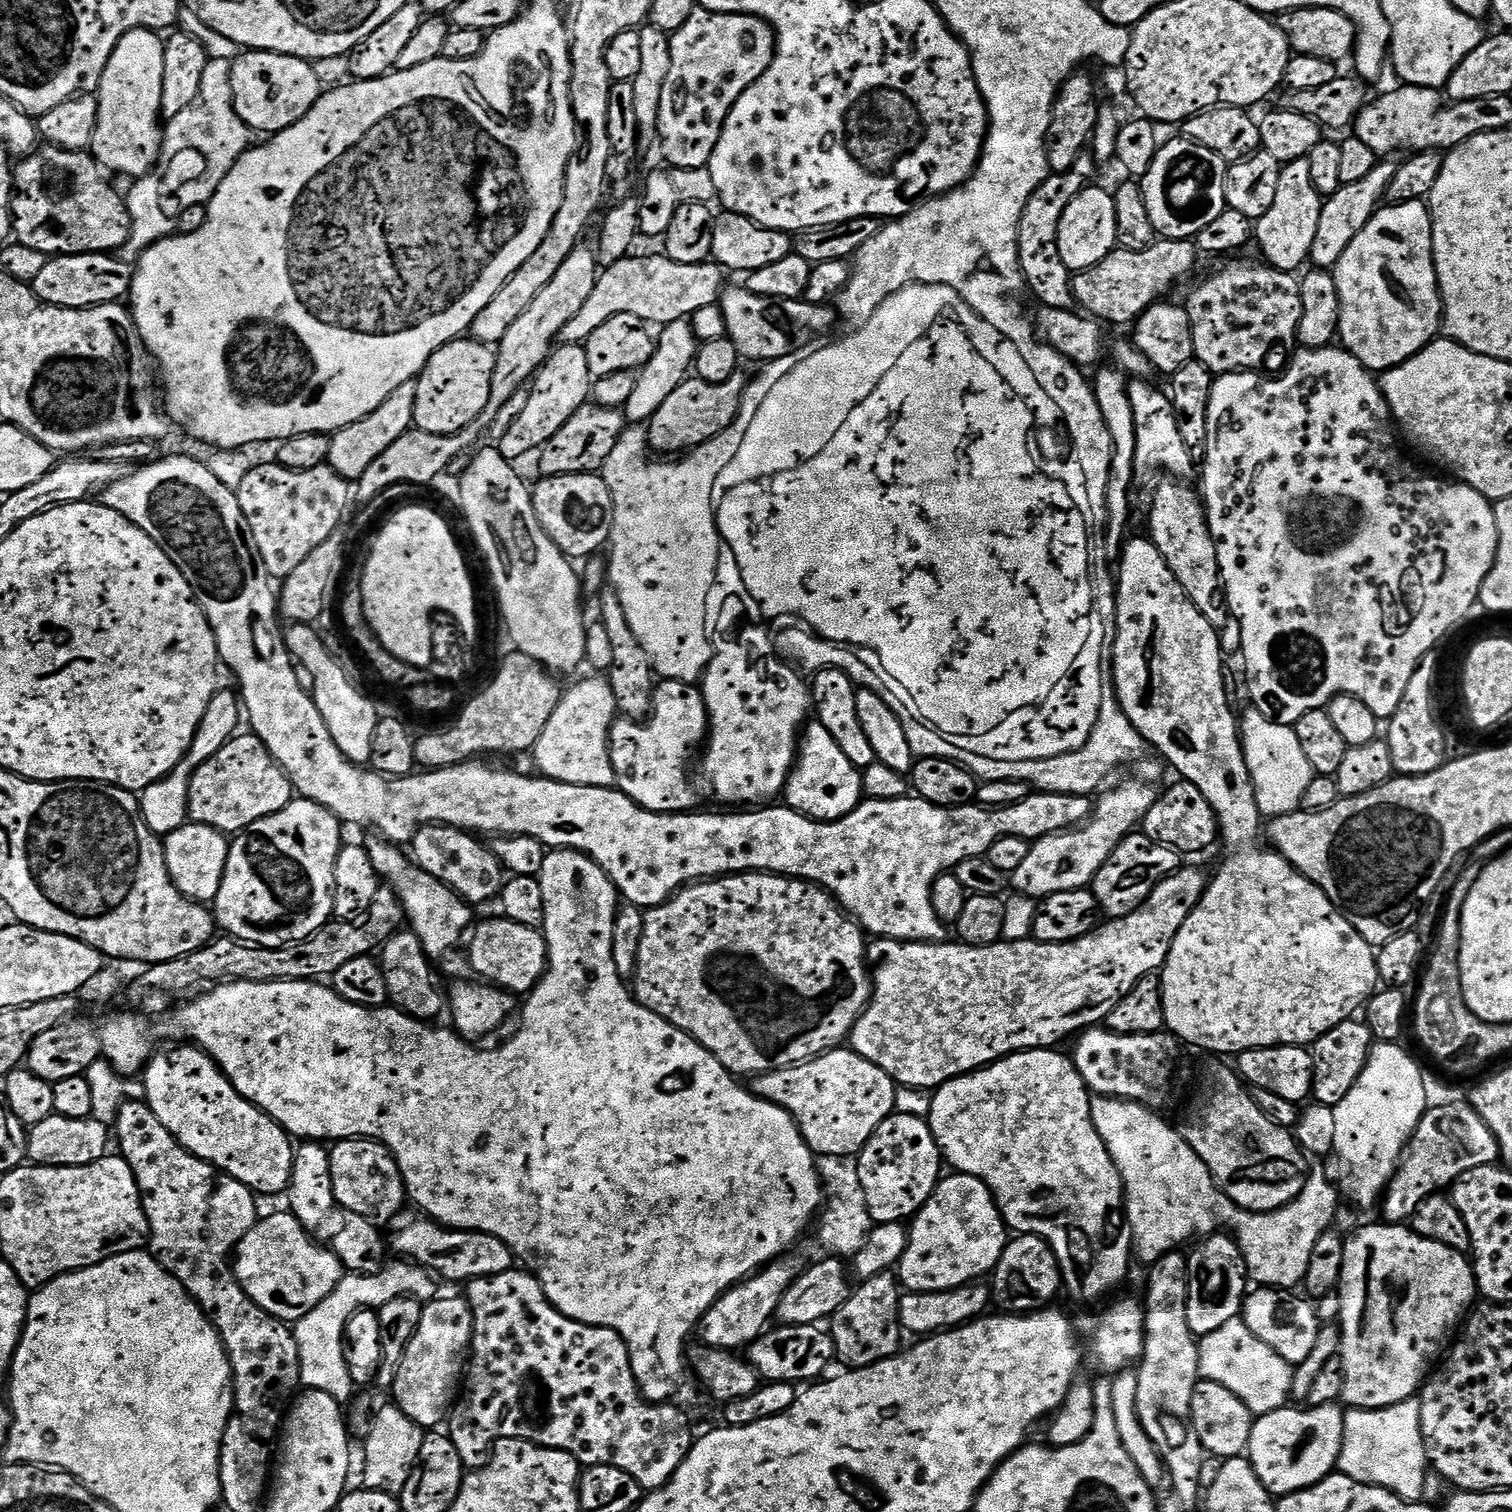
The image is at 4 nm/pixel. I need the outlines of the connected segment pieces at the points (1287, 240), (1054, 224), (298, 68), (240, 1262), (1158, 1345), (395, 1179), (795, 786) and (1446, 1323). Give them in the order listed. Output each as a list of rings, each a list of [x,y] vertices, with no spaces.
[[[1307,158],[1283,165],[1278,178],[1278,190],[1270,210],[1254,224],[1254,240],[1264,251],[1263,259],[1279,272],[1295,273],[1309,263],[1314,246],[1314,234],[1318,234],[1318,218],[1322,197],[1310,182],[1310,162]]]
[[[1085,154],[1065,172],[1052,172],[1030,194],[1030,202],[1026,202],[1026,210],[1022,210],[1022,222],[1018,226],[1018,262],[1022,266],[1024,283],[1027,291],[1033,292],[1046,308],[1072,310],[1077,307],[1076,296],[1072,292],[1073,273],[1069,272],[1066,262],[1062,262],[1062,254],[1058,254],[1058,222],[1062,222],[1062,214],[1083,188],[1089,187],[1092,174],[1098,169],[1096,160]]]
[[[244,50],[231,66],[232,105],[238,118],[256,134],[275,134],[294,126],[322,94],[320,76],[312,69],[315,67],[297,56]]]
[[[291,1211],[257,1219],[234,1253],[234,1275],[242,1290],[262,1310],[285,1322],[295,1322],[314,1310],[346,1275],[344,1263],[331,1247],[324,1248]]]
[[[1180,1250],[1168,1252],[1147,1272],[1148,1293],[1142,1296],[1144,1352],[1135,1369],[1136,1416],[1172,1479],[1172,1492],[1177,1502],[1184,1508],[1192,1508],[1202,1500],[1200,1479],[1204,1476],[1206,1453],[1202,1442],[1198,1442],[1190,1414],[1190,1397],[1201,1374],[1200,1345],[1186,1322],[1187,1255]]]
[[[357,1138],[354,1140],[337,1140],[330,1148],[330,1178],[334,1182],[334,1198],[337,1205],[345,1213],[353,1212],[362,1218],[366,1218],[372,1224],[385,1226],[404,1208],[406,1204],[406,1193],[404,1190],[404,1179],[400,1173],[398,1162],[389,1150],[379,1140],[366,1140]]]
[[[815,722],[805,723],[798,740],[796,762],[782,793],[783,803],[811,820],[841,820],[862,802],[864,787],[860,781],[861,775],[861,769],[855,768],[850,758],[842,754],[842,749],[826,731],[826,726]]]
[[[1379,1223],[1354,1233],[1352,1237],[1349,1235],[1344,1242],[1338,1289],[1341,1300],[1339,1357],[1344,1361],[1340,1400],[1348,1403],[1349,1409],[1389,1408],[1403,1400],[1413,1399],[1429,1375],[1428,1363],[1440,1351],[1445,1351],[1462,1317],[1473,1307],[1472,1299],[1478,1296],[1476,1276],[1465,1253],[1442,1246],[1442,1242],[1422,1238],[1404,1224]]]

